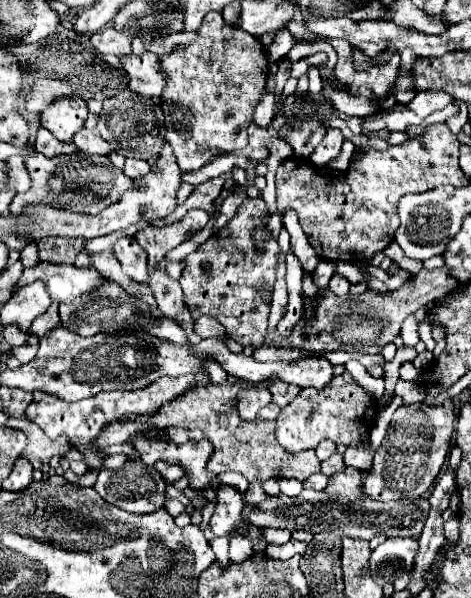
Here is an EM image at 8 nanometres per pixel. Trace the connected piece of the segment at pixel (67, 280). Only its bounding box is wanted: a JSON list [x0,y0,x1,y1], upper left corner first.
[18,261,100,303]

